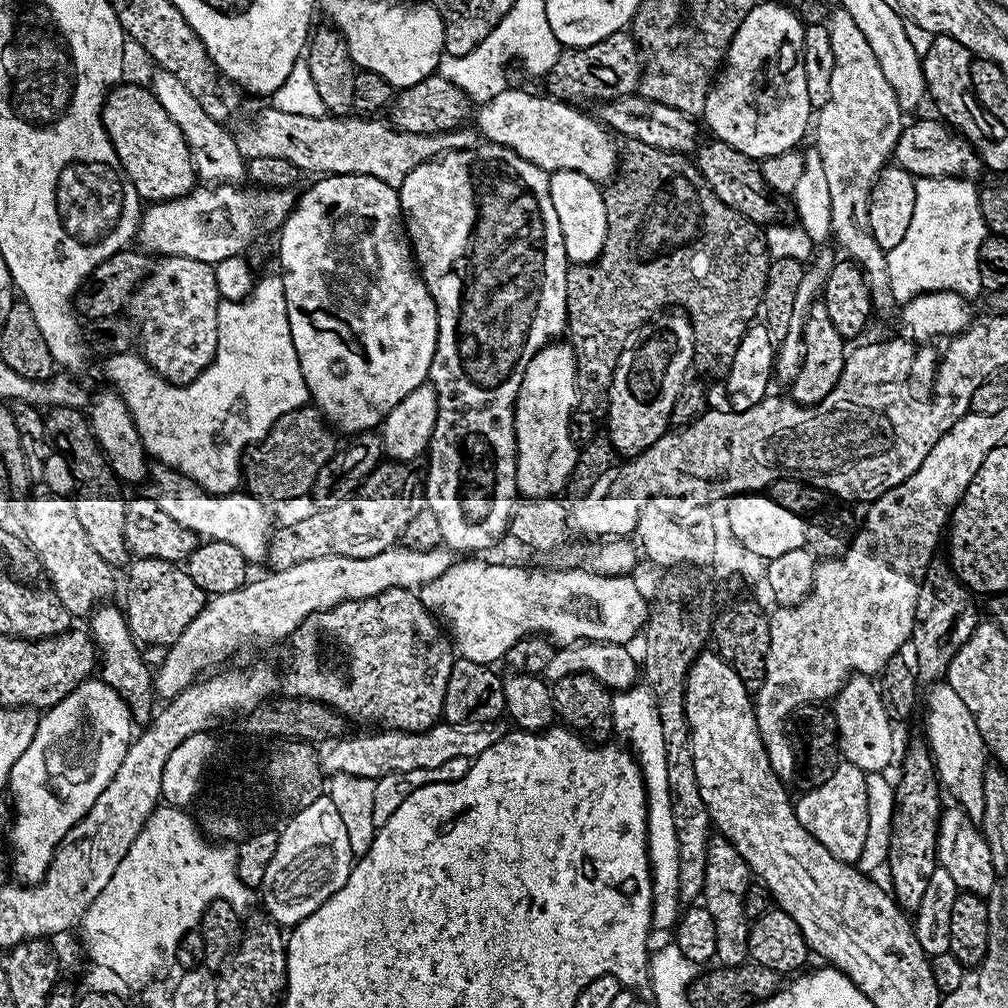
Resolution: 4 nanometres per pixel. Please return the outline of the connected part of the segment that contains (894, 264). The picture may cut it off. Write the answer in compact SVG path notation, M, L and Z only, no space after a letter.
M943 176L942 178L919 177L916 181L916 197L914 198L914 218L910 218L910 227L902 242L888 251L888 269L890 270L890 290L893 301L897 305L909 304L916 296L927 292L956 292L962 297L973 298L981 295L978 278L978 250L985 236L989 235L984 225L980 209L980 192L973 181Z

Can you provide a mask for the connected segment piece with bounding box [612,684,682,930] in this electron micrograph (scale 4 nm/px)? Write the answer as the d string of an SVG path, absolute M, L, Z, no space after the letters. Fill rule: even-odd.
M642 684L635 685L628 689L617 691L612 697L612 726L615 735L620 736L621 740L631 751L637 766L640 767L640 773L644 779L644 793L648 799L648 863L652 866L652 927L660 930L660 928L673 929L677 920L682 913L682 905L680 903L680 895L678 894L678 833L674 830L674 806L670 802L670 781L668 767L666 767L666 741L663 739L662 722L659 721L658 710L656 708L656 700L652 696L652 692Z

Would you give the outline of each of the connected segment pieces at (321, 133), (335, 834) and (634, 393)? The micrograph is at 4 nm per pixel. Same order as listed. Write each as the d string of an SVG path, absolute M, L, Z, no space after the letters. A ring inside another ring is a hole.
M265 106L249 124L240 124L234 128L236 137L236 145L241 154L248 160L254 158L286 158L286 162L294 162L294 166L300 168L301 173L320 172L316 174L331 174L333 176L369 176L370 178L378 178L382 182L386 182L390 187L399 190L402 182L406 182L406 174L410 174L410 170L414 170L414 166L422 166L422 162L426 162L433 155L431 144L434 143L433 137L426 134L410 134L392 127L391 123L384 118L365 118L359 114L325 114L322 116L311 116L310 114L286 114L286 110L278 110L271 106Z
M320 795L293 816L285 828L279 829L278 850L274 850L274 859L266 866L266 878L262 878L258 889L259 895L264 895L265 910L272 915L269 917L281 926L294 926L314 914L348 881L354 863L346 826L328 795Z
M680 310L661 311L635 343L625 347L616 364L606 409L608 441L624 458L642 454L669 431L674 401L689 379L688 368L690 372L696 358L692 321Z

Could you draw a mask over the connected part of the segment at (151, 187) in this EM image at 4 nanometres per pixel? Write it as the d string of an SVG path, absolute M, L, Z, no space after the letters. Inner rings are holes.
M121 82L107 93L104 101L104 129L134 186L141 201L155 202L157 200L173 200L185 196L192 191L197 183L196 167L192 165L192 155L188 152L186 138L182 138L182 130L170 122L170 114L162 110L162 102L154 98L154 94L147 87L140 84Z

